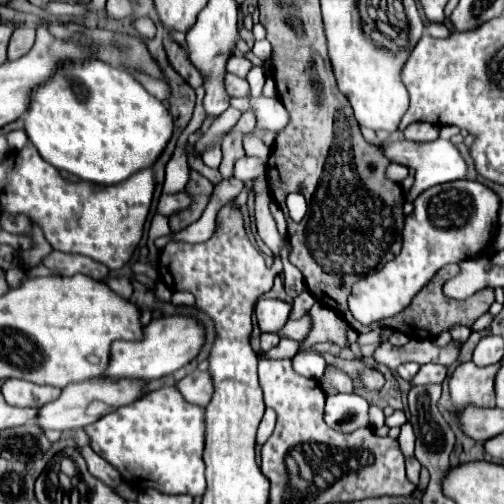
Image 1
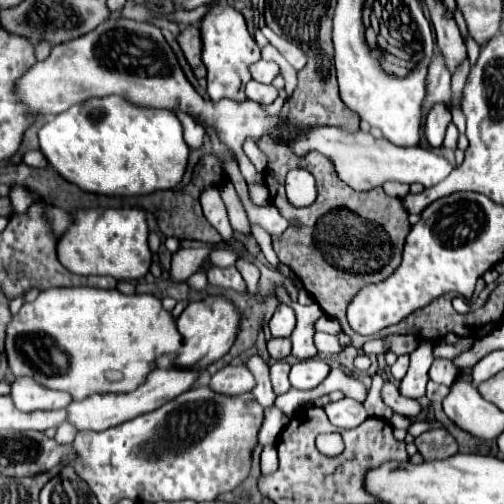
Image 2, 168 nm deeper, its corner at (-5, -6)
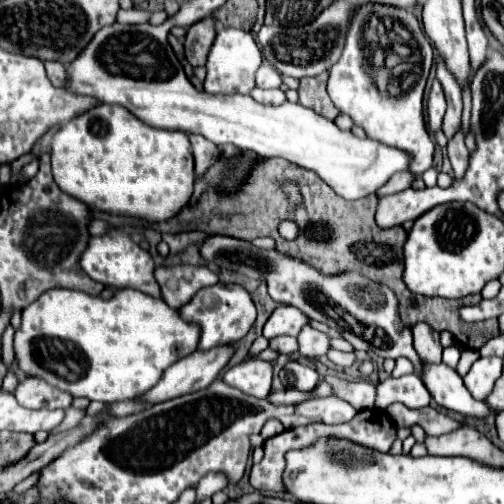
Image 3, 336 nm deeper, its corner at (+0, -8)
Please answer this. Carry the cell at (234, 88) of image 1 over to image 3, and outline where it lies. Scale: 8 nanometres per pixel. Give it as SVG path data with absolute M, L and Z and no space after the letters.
M256 88L252 92L252 98L256 102L260 102L260 104L272 104L272 106L286 102L286 94L282 90L262 90L262 88Z

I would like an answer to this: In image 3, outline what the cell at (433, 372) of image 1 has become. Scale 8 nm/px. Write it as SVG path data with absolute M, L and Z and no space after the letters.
M416 324L416 328L412 328L412 336L414 336L414 348L422 360L434 364L442 362L440 332L428 328L428 324Z

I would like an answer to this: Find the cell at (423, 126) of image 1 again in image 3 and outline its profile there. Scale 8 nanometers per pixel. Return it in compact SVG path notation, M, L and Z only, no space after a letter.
M434 80L430 96L428 96L428 124L430 130L438 130L442 126L442 118L446 112L446 100L444 100L444 92L440 88L440 82Z

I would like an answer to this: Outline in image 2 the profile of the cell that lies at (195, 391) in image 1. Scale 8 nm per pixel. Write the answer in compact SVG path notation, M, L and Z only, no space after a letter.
M225 366L219 372L215 372L209 380L209 388L217 394L225 396L237 396L245 394L255 386L253 374L247 370L247 366Z

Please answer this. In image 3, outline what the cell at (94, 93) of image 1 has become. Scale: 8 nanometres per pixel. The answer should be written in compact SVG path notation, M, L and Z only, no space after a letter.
M100 104L60 126L52 142L52 174L62 192L68 192L76 200L82 200L88 208L140 218L150 224L166 222L174 218L184 206L188 206L196 182L188 136L178 130L152 128L118 104Z

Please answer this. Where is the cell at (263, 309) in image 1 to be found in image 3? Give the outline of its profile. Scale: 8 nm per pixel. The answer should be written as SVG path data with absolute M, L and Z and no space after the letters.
M278 306L272 316L268 318L268 322L264 324L264 338L276 338L276 336L298 336L300 328L304 328L304 324L310 324L308 316L302 314L298 308L294 306Z

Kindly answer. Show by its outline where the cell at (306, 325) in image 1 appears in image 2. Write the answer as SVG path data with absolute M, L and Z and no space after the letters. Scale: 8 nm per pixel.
M317 332L313 340L315 340L315 346L317 346L319 354L337 354L337 352L341 352L341 346L339 346L337 338L331 336L331 334Z

